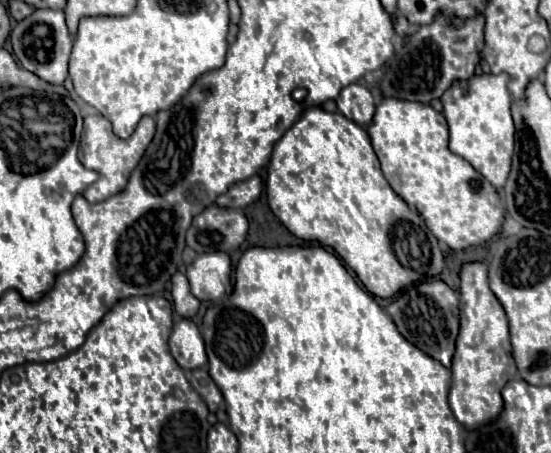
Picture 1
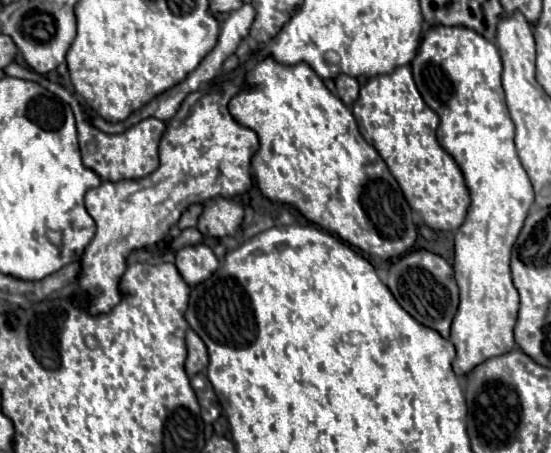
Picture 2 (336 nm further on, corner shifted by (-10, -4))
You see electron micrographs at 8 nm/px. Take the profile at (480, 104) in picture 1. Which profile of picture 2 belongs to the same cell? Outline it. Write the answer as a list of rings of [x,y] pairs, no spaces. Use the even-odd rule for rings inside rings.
[[[433,26],[425,32],[419,52],[411,62],[411,68],[423,100],[429,108],[437,112],[441,120],[437,128],[437,140],[459,164],[467,188],[471,192],[471,208],[467,212],[465,224],[455,234],[453,270],[461,294],[461,304],[451,324],[451,342],[457,350],[457,358],[453,360],[452,365],[453,371],[459,376],[467,376],[485,360],[503,356],[515,348],[513,328],[519,312],[519,294],[511,282],[509,258],[511,248],[533,204],[533,186],[517,156],[517,148],[513,142],[515,124],[505,104],[505,92],[501,86],[501,56],[493,42],[485,40],[481,34],[469,28]]]

